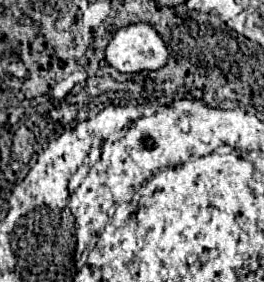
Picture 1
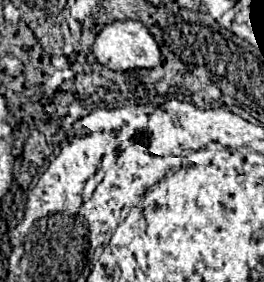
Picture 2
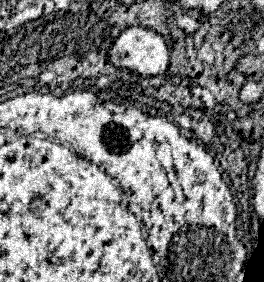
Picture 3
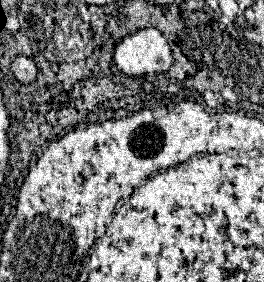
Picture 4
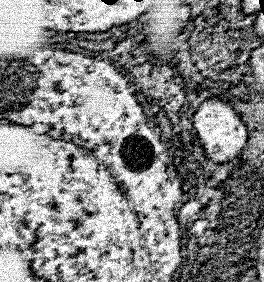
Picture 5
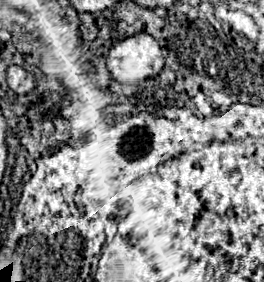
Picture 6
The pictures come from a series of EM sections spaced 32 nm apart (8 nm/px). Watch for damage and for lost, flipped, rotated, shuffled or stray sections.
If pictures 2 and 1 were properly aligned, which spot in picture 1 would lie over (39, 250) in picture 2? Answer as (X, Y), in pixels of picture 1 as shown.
(26, 246)

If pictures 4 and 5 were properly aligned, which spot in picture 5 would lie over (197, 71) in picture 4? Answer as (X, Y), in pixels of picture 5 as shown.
(216, 189)

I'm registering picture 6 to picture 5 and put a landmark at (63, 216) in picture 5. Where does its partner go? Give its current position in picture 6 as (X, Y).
(194, 217)

